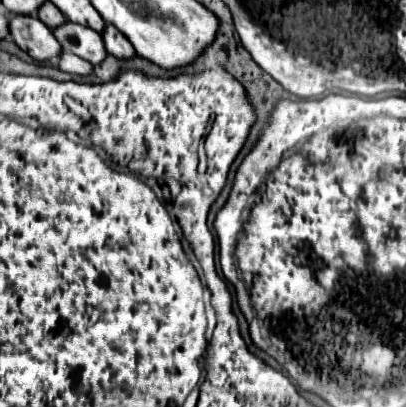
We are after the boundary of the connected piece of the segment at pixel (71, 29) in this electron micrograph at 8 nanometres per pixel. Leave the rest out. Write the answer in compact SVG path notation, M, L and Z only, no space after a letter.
M65 21L63 25L55 27L55 39L61 43L63 51L71 51L77 57L89 61L89 63L101 63L107 55L103 39L97 31L93 31L91 27L73 23L73 21Z

